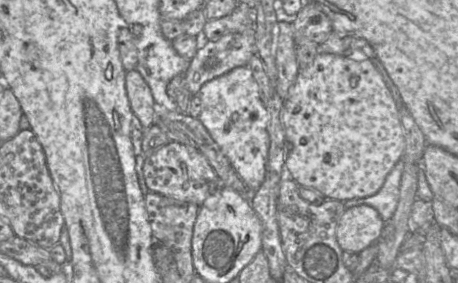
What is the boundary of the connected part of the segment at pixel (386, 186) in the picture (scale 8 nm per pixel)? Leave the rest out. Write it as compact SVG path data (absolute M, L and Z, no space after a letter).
M402 157L387 175L386 180L378 193L369 197L344 201L345 208L349 209L358 205L369 205L379 212L384 222L390 220L398 206L404 167L405 162Z

